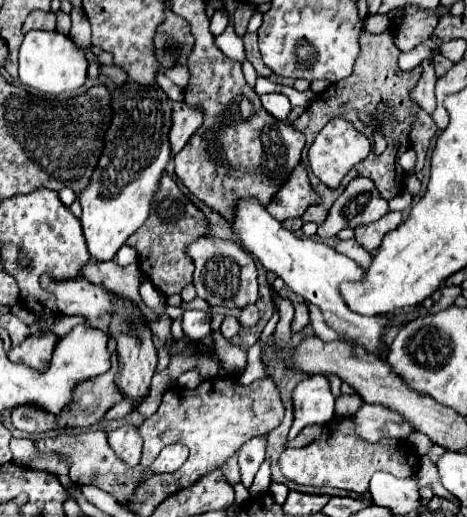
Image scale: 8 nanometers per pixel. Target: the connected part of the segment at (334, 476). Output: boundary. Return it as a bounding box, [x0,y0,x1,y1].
[279,419,419,495]

